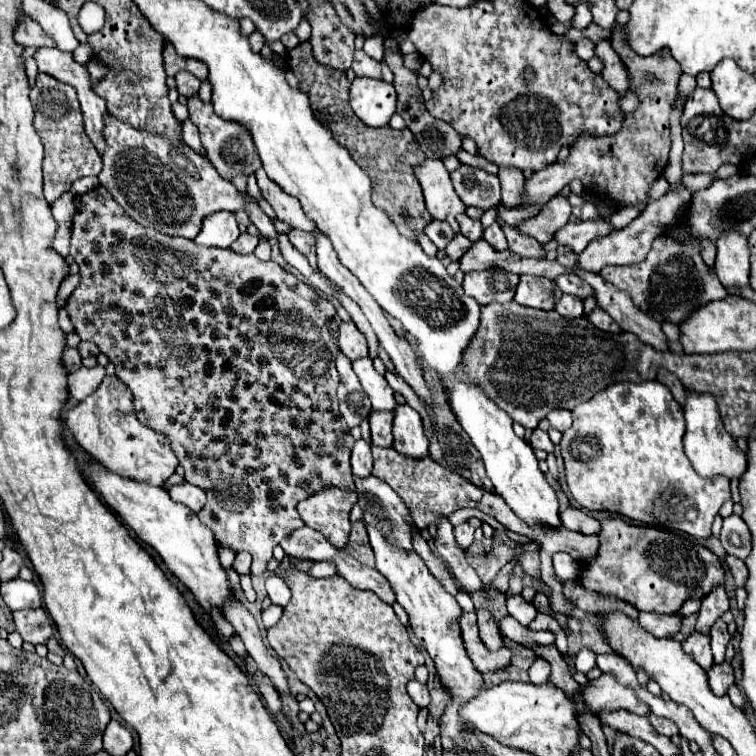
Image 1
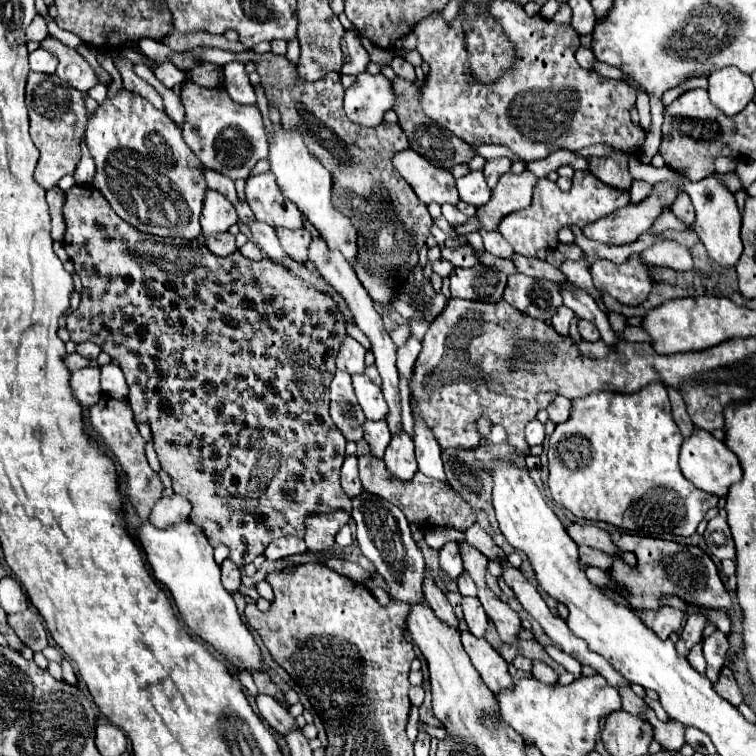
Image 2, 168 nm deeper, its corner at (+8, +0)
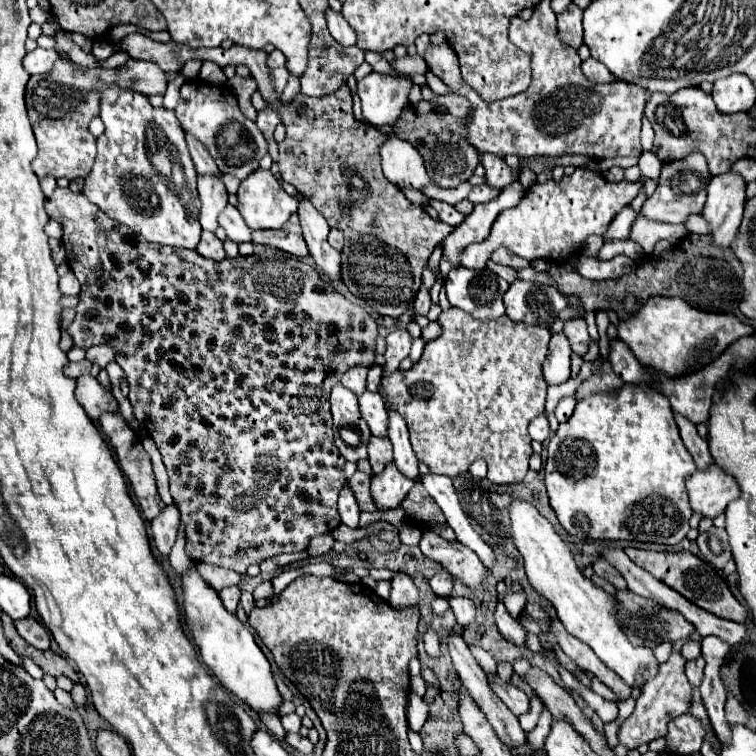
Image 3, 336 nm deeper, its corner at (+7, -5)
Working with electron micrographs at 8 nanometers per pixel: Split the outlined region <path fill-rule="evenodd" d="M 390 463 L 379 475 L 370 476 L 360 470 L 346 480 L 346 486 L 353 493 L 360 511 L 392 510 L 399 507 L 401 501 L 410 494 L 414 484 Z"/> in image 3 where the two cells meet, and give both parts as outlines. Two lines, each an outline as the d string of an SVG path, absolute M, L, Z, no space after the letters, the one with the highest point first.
M390 463L379 475L371 478L371 498L376 510L392 510L399 507L401 501L410 494L414 484L413 479L408 479L398 471L394 463Z
M360 470L355 471L355 474L346 480L346 486L349 486L349 489L353 493L355 500L357 501L357 506L360 507L360 511L372 511L376 510L375 505L373 504L373 498L371 498L371 478L369 474L361 472Z

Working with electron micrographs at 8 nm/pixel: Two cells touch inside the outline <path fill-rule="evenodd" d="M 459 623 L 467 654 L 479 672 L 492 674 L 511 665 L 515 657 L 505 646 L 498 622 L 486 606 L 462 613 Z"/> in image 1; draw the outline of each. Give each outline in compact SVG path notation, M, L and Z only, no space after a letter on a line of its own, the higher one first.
M483 606L475 610L477 616L477 629L484 645L491 651L499 651L499 648L505 647L503 635L498 628L498 622L495 620L492 612Z
M475 611L462 613L459 623L467 654L479 672L483 675L492 674L511 665L515 657L508 646L499 648L499 651L491 651L484 645L479 636L479 629L477 629Z

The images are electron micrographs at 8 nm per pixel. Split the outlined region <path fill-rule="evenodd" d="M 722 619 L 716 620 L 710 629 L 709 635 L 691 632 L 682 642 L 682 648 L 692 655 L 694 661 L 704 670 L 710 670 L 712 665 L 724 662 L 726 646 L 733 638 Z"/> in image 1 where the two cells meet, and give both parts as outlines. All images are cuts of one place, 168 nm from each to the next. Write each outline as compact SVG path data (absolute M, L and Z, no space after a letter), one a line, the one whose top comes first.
M722 619L716 620L710 629L709 638L711 638L711 651L713 652L713 665L720 665L724 662L726 646L733 638L726 628Z
M691 632L681 643L683 650L692 655L694 661L704 670L710 670L713 665L713 652L711 651L711 638L709 635Z

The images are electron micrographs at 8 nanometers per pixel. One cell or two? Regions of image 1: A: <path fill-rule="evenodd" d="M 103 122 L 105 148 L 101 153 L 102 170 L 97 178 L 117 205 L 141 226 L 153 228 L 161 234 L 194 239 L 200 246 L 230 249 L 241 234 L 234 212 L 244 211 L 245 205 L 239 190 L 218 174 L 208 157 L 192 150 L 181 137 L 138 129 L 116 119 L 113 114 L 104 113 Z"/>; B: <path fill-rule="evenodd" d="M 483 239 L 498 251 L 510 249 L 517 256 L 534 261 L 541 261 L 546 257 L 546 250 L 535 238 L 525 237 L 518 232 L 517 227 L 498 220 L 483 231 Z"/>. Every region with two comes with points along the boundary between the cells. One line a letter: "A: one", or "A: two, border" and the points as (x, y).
A: two, border (233, 212), (220, 210), (209, 214), (202, 221), (201, 228), (195, 239)
B: two, border (499, 221), (499, 226), (509, 248)

